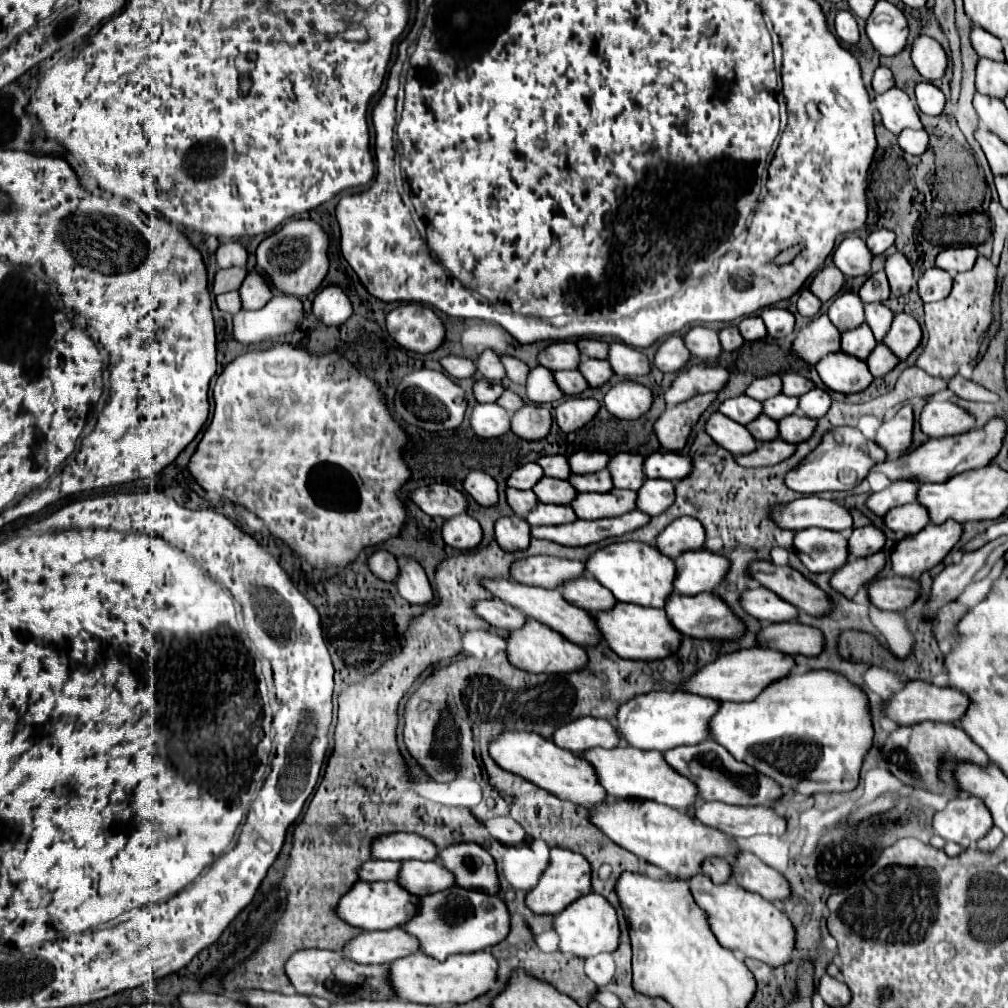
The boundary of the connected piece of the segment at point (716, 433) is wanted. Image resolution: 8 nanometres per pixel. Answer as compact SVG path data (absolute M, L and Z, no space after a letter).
M722 413L710 415L706 423L706 433L724 449L728 449L732 455L744 455L748 451L756 451L758 441L752 439L748 429L732 419L728 419Z

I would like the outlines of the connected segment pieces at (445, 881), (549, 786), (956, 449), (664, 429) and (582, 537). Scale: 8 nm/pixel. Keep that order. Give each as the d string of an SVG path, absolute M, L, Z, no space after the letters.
M402 861L398 883L414 895L428 895L456 885L452 873L438 861Z
M504 731L490 743L490 755L506 771L528 779L530 783L550 791L552 795L560 797L562 801L570 801L570 803L586 807L586 809L592 809L592 807L608 801L604 787L600 787L600 781L596 779L596 771L592 771L592 765L584 757L574 755L566 749L560 749L552 741L548 741L540 735Z
M990 419L984 427L976 427L968 433L930 439L924 445L920 445L916 451L908 453L906 457L896 459L896 461L878 463L872 471L886 473L890 477L890 481L918 479L922 483L942 483L958 473L964 473L970 469L980 469L980 467L992 463L992 459L996 459L996 455L1000 453L1002 441L1004 441L1004 419Z
M704 393L672 409L666 409L654 423L654 431L658 435L660 445L668 451L684 449L692 427L698 423L700 415L716 401L716 397L718 393Z
M634 509L620 517L610 519L596 519L596 521L584 521L576 519L574 523L564 525L550 525L550 527L532 527L532 535L536 539L554 541L568 547L584 547L590 543L600 543L610 537L622 537L624 533L636 531L636 527L644 527L648 523L648 515Z

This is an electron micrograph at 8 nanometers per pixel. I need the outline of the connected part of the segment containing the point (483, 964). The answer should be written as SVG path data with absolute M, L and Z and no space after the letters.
M490 949L468 953L468 955L450 955L444 963L420 953L398 959L390 965L390 985L396 995L406 1001L424 1003L424 1005L458 1005L468 1003L492 989L498 979L496 957Z

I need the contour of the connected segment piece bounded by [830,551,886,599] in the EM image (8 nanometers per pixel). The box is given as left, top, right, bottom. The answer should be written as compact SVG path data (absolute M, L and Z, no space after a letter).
M878 551L878 553L874 553L870 557L862 557L862 559L850 557L844 567L834 571L830 583L844 597L852 599L860 587L868 585L884 569L884 565L886 565L884 551Z

